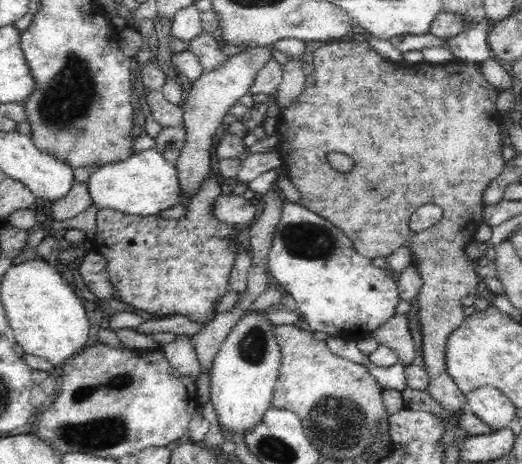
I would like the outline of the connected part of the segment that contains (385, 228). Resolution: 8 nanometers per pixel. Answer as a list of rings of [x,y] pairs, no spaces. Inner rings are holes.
[[[360,37],[351,41],[337,42],[337,44],[325,43],[314,52],[313,72],[306,76],[306,81],[301,91],[279,114],[278,120],[270,123],[270,128],[278,134],[279,142],[276,151],[281,157],[282,166],[287,172],[289,180],[294,184],[297,191],[301,193],[299,203],[315,214],[321,215],[321,218],[327,219],[333,226],[340,228],[343,234],[353,243],[354,249],[365,258],[373,259],[383,256],[388,257],[393,254],[397,248],[408,246],[412,256],[412,264],[417,266],[421,275],[422,285],[417,293],[417,308],[419,315],[419,326],[421,329],[422,350],[424,368],[429,377],[427,392],[430,396],[450,414],[453,425],[449,428],[457,428],[457,418],[467,408],[467,398],[462,394],[461,390],[454,384],[453,379],[447,374],[445,345],[449,334],[456,329],[466,318],[463,313],[463,305],[461,300],[466,296],[477,293],[477,284],[481,277],[476,273],[474,263],[469,261],[469,257],[465,255],[465,248],[474,240],[474,234],[477,232],[479,225],[483,220],[483,194],[492,180],[495,180],[501,172],[503,172],[505,159],[501,156],[502,146],[500,142],[498,128],[501,124],[500,115],[497,112],[496,98],[498,90],[489,84],[483,78],[480,67],[471,63],[454,60],[444,65],[434,65],[426,62],[418,64],[393,65],[393,63],[383,59],[381,55]],[[329,152],[341,152],[345,156],[349,156],[354,162],[352,170],[349,172],[340,172],[333,169],[327,161]],[[423,204],[434,204],[442,210],[441,220],[423,229],[421,232],[414,232],[409,229],[411,215]]]

